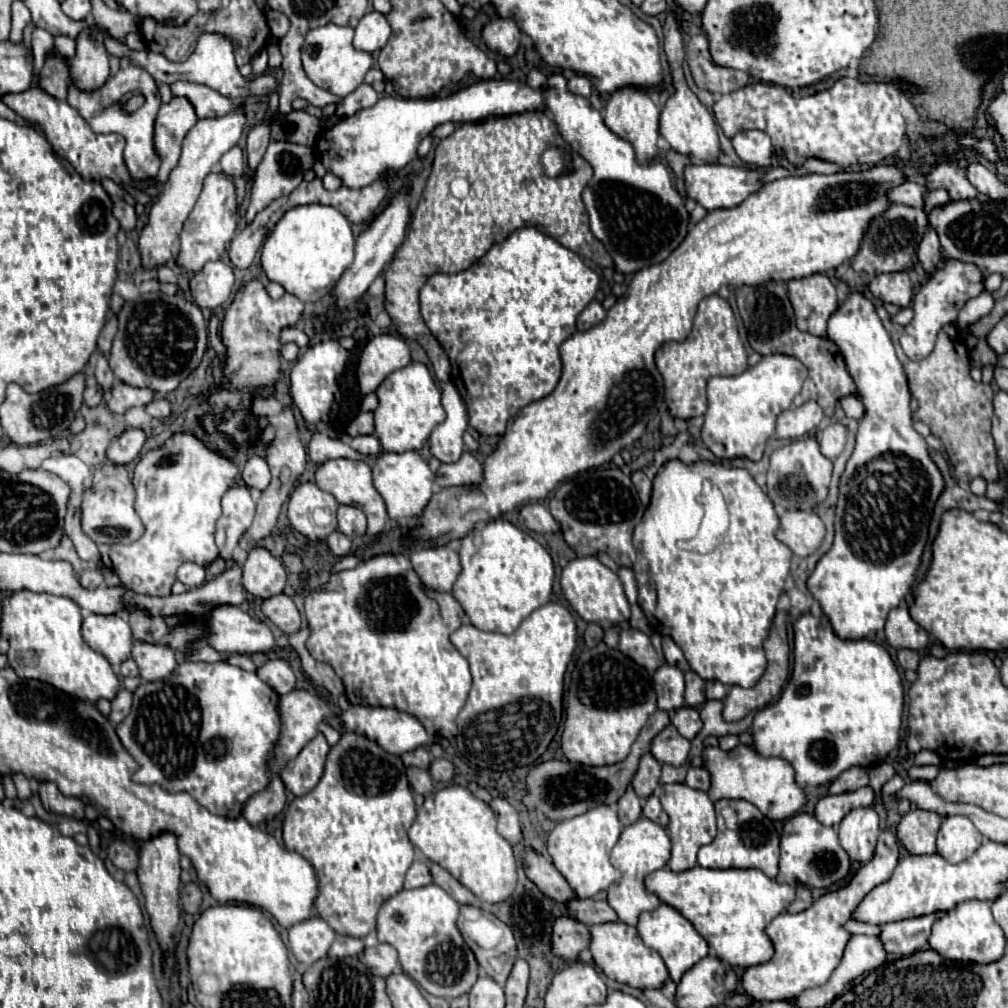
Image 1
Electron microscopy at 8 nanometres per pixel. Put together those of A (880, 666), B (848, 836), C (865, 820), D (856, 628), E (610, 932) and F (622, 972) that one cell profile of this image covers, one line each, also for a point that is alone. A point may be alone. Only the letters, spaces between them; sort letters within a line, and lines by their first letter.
A
B C
D
E F

